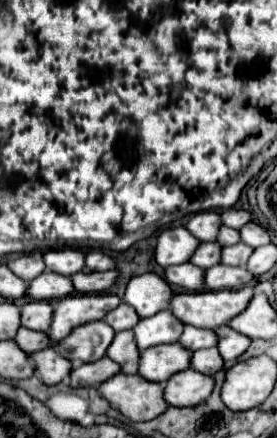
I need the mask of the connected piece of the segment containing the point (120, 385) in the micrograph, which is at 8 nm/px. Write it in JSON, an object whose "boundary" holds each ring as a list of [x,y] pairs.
{"boundary":[[[119,372],[99,384],[97,390],[109,404],[117,404],[119,412],[133,422],[153,420],[167,408],[167,402],[163,400],[163,386],[147,382],[137,374],[129,376]]]}

